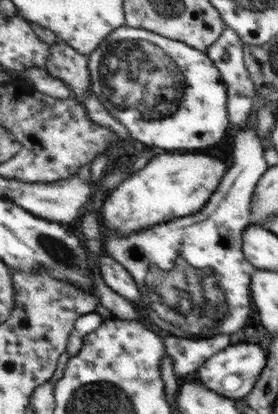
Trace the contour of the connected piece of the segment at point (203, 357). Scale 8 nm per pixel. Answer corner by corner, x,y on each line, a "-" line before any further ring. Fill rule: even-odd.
170,335
164,339
166,354
171,356
175,375
179,379
193,377
201,364
229,345
229,335
199,339

